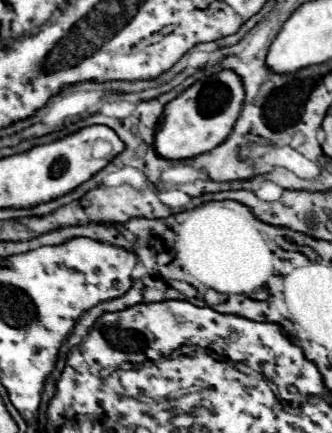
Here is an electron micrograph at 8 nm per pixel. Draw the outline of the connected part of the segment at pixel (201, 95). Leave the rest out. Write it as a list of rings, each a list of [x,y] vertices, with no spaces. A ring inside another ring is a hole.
[[[220,71],[194,83],[164,107],[154,133],[154,151],[158,157],[168,161],[192,159],[200,153],[212,151],[230,135],[240,115],[242,101],[244,89],[240,85],[240,77],[232,71]]]

